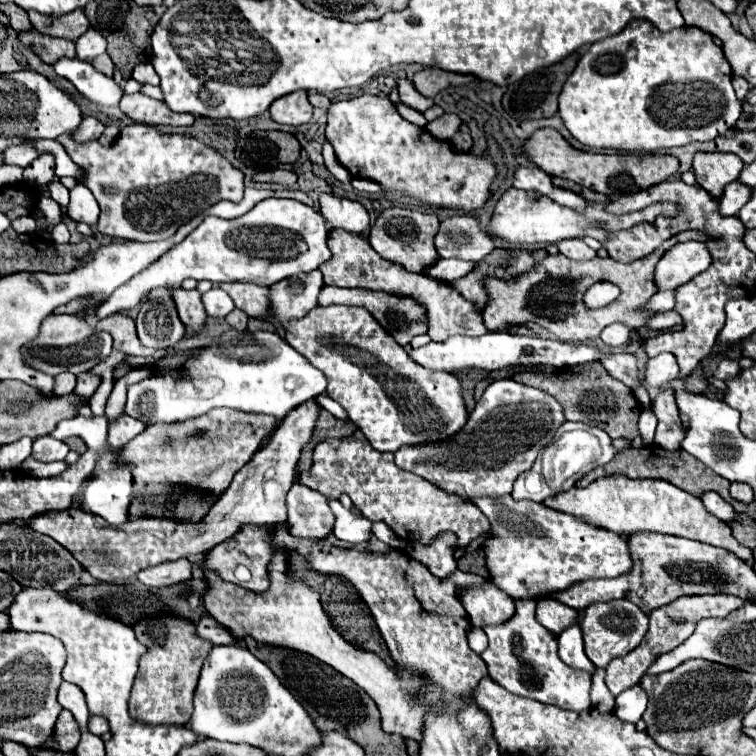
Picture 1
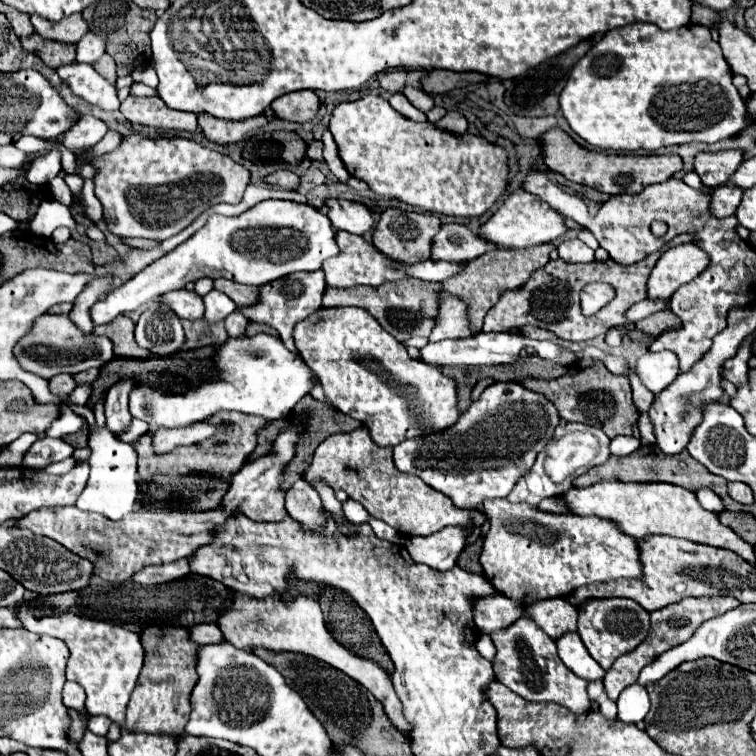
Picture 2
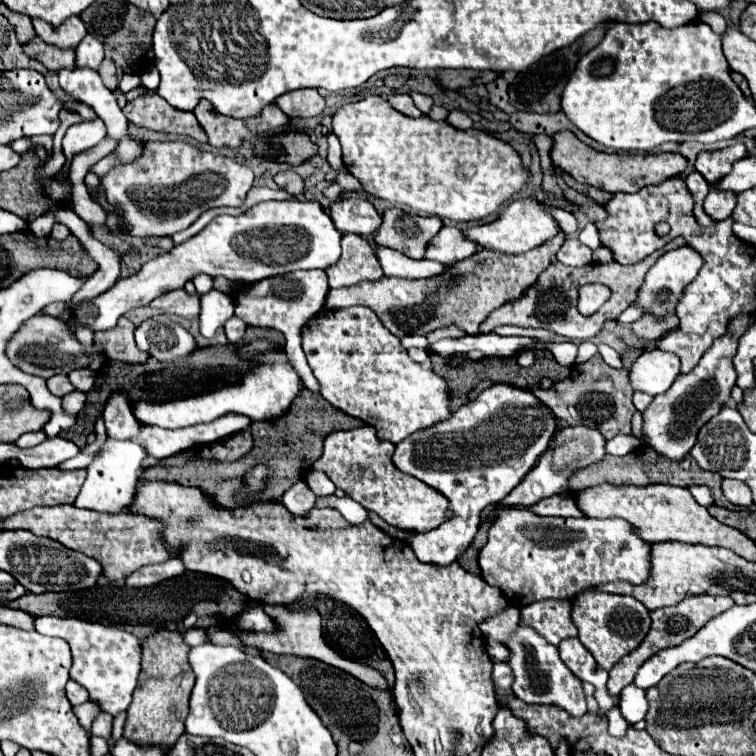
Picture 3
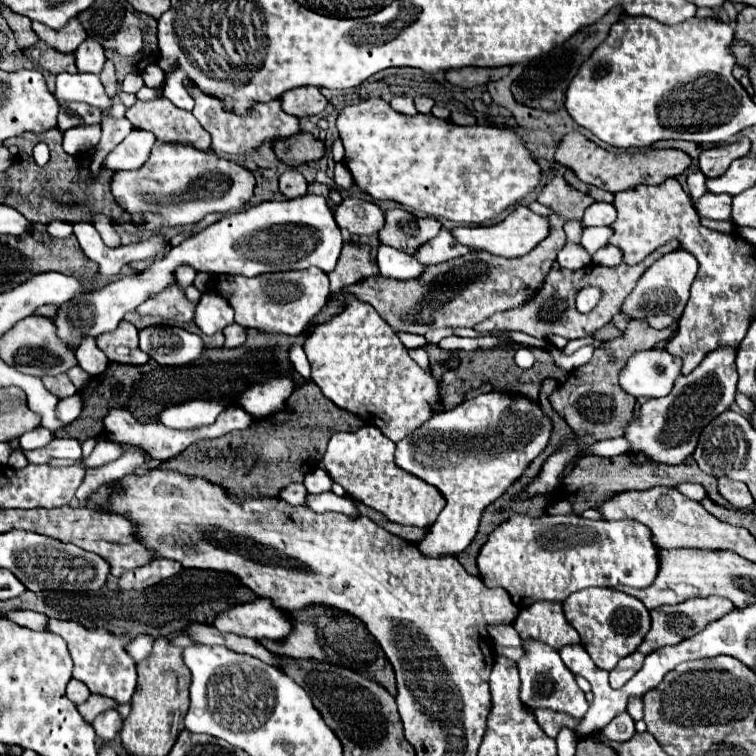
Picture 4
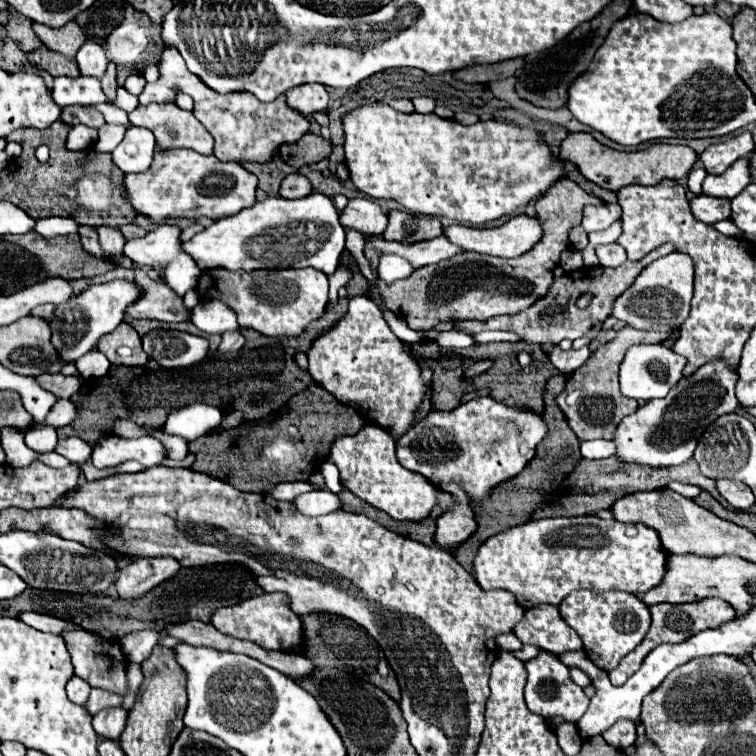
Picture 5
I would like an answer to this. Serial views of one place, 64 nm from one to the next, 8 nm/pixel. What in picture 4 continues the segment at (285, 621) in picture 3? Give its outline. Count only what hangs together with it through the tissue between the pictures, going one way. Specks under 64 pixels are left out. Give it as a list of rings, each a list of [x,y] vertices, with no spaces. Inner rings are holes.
[[[292,622],[292,638],[288,638],[288,642],[260,642],[264,648],[268,648],[270,652],[278,654],[278,656],[290,656],[290,658],[314,658],[314,660],[324,660],[328,662],[328,658],[324,658],[324,650],[320,650],[320,644],[316,642],[316,626],[306,624],[306,622]]]

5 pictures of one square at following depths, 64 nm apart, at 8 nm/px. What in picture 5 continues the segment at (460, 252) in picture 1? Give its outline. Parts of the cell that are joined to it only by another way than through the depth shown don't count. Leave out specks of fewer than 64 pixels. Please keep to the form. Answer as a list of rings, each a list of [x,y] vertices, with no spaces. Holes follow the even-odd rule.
[[[442,234],[440,238],[416,242],[416,244],[400,244],[400,242],[388,242],[384,238],[372,238],[374,248],[382,254],[398,254],[412,262],[414,268],[422,268],[428,264],[438,264],[442,260],[448,260],[456,254],[460,254],[460,246],[448,242],[448,238]]]

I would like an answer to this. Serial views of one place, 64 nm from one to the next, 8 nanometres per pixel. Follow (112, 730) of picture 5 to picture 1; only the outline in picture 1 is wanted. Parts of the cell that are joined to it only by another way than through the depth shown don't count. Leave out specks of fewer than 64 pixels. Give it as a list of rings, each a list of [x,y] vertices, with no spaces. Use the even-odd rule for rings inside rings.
[[[90,716],[88,720],[88,730],[90,734],[94,736],[102,736],[108,732],[108,720],[106,718],[100,718],[100,716]]]

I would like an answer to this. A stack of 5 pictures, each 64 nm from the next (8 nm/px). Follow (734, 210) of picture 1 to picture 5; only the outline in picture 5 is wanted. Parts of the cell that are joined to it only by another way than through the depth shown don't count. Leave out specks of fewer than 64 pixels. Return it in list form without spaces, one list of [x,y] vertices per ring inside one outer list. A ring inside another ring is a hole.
[[[700,194],[690,200],[690,208],[694,218],[704,224],[714,224],[730,218],[730,198],[712,198]]]

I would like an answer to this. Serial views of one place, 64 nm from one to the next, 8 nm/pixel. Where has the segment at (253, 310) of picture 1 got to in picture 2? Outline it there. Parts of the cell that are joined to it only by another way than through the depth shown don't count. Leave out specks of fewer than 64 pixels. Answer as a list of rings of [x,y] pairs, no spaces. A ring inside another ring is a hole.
[[[218,278],[214,280],[214,288],[224,292],[226,296],[230,296],[238,308],[244,308],[244,306],[250,306],[252,302],[258,300],[258,294],[260,294],[260,288],[258,286],[246,286],[246,284],[236,284],[232,280],[224,280],[224,278]]]

